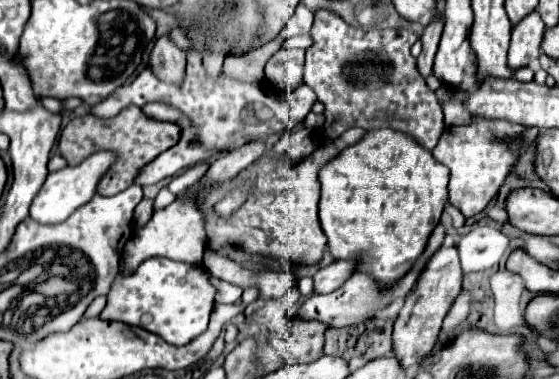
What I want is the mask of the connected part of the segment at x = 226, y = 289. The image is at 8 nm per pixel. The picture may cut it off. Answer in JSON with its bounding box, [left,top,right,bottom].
[212,278,242,304]

